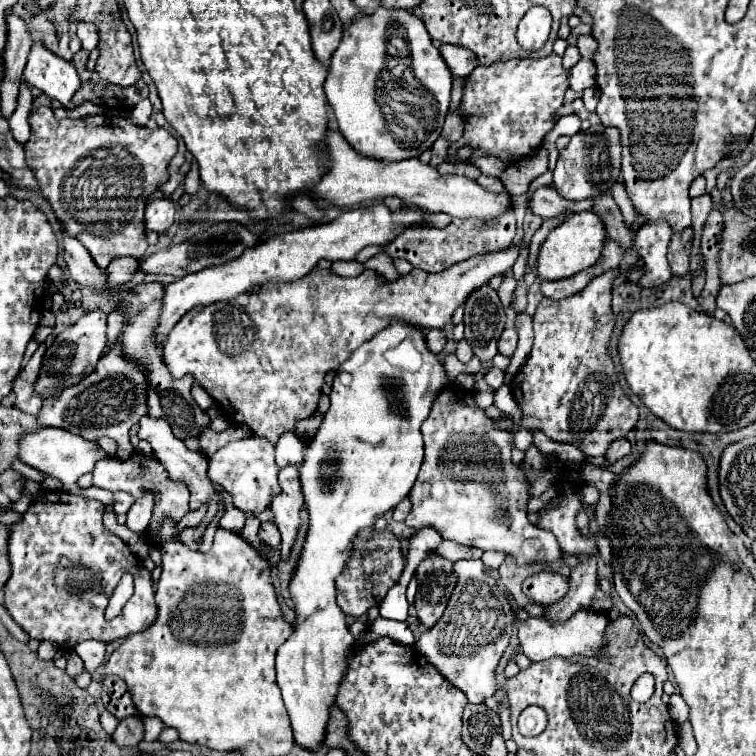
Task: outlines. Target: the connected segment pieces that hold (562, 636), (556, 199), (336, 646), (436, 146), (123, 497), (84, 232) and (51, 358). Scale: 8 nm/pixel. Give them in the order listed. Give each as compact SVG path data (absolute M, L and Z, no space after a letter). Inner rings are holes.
M578 610L570 620L566 622L548 622L546 618L528 618L520 622L518 626L518 638L522 652L532 660L544 660L544 658L572 658L572 656L598 656L604 646L604 634L610 618L606 612L598 610Z
M538 188L532 194L532 198L526 202L526 206L532 210L532 214L540 216L542 220L548 220L560 214L574 214L580 210L590 210L594 202L590 198L574 202L574 200L562 198L554 188Z
M392 320L388 328L378 332L372 340L354 350L346 362L340 364L330 392L330 410L326 412L316 436L306 444L306 458L300 466L300 480L306 498L306 508L310 512L310 530L306 536L300 564L290 582L290 594L296 604L294 632L278 650L276 672L278 686L282 690L282 698L290 716L294 742L310 752L318 752L324 744L330 710L336 704L336 692L340 680L346 674L348 656L356 644L354 636L350 634L344 622L344 612L340 612L334 600L334 578L340 574L344 560L348 560L348 556L352 554L352 540L356 538L356 532L360 528L374 526L374 520L384 516L400 500L404 500L412 484L416 482L424 456L420 424L428 418L436 392L440 392L440 388L444 388L444 384L448 382L450 380L444 374L440 360L426 346L426 336L422 328L408 322ZM404 340L412 340L414 348L422 356L422 364L414 372L390 364L384 356L390 348L400 346Z
M441 137L438 138L431 148L432 158L429 162L430 166L437 167L442 161L447 160L450 145L452 145L452 142Z
M116 492L114 494L114 512L116 514L126 514L126 510L132 506L134 498L128 496L126 492Z
M36 108L34 112L30 112L28 122L32 128L32 136L24 144L26 162L34 170L36 180L46 200L52 204L58 220L68 228L68 232L72 232L72 236L76 236L88 248L88 252L92 254L92 258L100 268L106 268L116 256L132 256L136 260L142 260L148 250L148 242L144 240L146 200L168 182L168 164L178 150L176 138L164 128L150 130L144 126L136 126L128 118L120 116L110 118L100 114L78 120L72 118L58 120L52 108Z
M102 308L90 310L76 324L62 330L54 338L50 348L46 350L44 366L40 370L40 380L36 382L36 392L40 392L40 396L44 398L44 396L52 396L52 392L58 392L60 388L64 388L64 384L76 384L76 380L80 380L80 376L88 374L94 368L96 360L102 356L102 352L106 348L106 342L108 342L106 312Z

